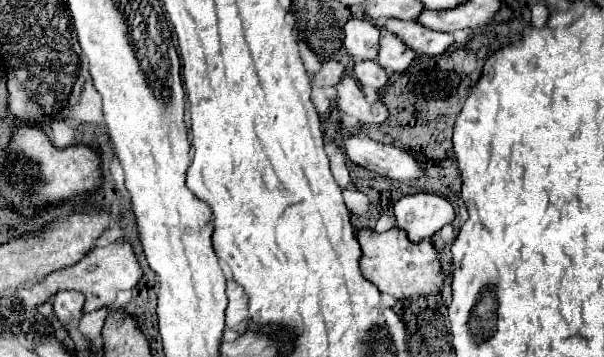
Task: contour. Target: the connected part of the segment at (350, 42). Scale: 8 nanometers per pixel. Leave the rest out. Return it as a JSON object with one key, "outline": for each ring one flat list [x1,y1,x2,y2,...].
{"outline":[[348,20,344,28,344,46,356,60,376,60,380,30,370,20]]}

